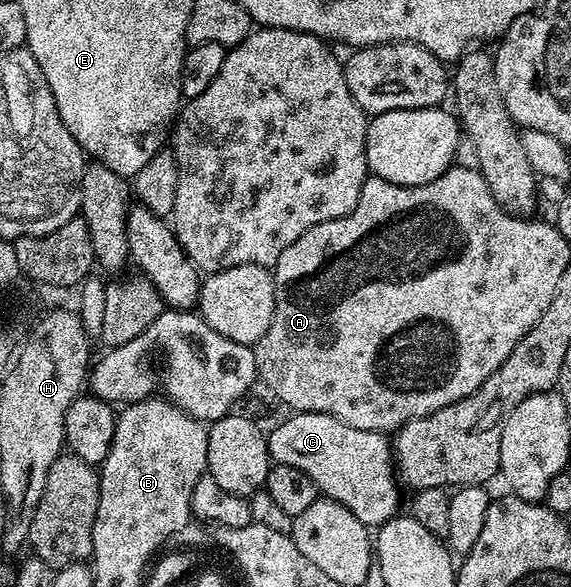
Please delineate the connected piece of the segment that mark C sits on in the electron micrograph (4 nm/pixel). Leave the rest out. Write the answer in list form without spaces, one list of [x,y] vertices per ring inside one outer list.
[[[298,411],[288,417],[290,419],[283,420],[267,435],[269,457],[273,463],[295,465],[295,469],[303,469],[303,473],[315,481],[318,492],[324,498],[333,499],[351,509],[351,513],[355,513],[355,517],[359,517],[359,521],[363,521],[370,529],[380,527],[398,514],[397,506],[401,503],[401,495],[397,492],[399,475],[395,470],[395,451],[388,434],[355,429],[355,425],[347,425],[335,417],[314,411]]]

